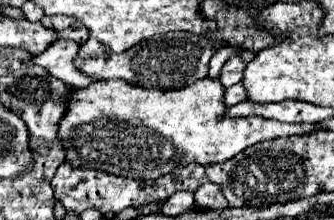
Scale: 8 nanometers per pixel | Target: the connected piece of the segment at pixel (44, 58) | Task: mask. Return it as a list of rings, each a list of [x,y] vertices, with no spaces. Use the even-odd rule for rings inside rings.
[[[58,40],[44,54],[34,56],[32,62],[38,64],[38,66],[44,66],[54,78],[60,78],[62,82],[66,82],[70,86],[84,88],[84,86],[90,86],[94,82],[94,78],[88,78],[86,74],[80,74],[80,70],[76,70],[72,66],[72,62],[76,58],[76,50],[80,50],[78,42]]]

